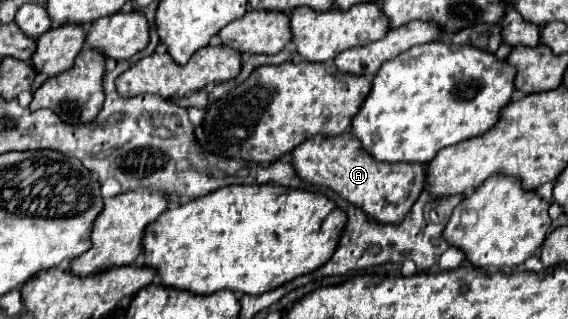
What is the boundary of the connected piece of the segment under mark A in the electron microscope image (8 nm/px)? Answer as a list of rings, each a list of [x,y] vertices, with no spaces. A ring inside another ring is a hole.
[[[351,132],[339,136],[311,136],[293,150],[293,166],[301,180],[313,186],[331,188],[381,224],[399,224],[425,190],[423,180],[427,180],[427,164],[377,162],[363,152],[363,146],[351,136]]]

